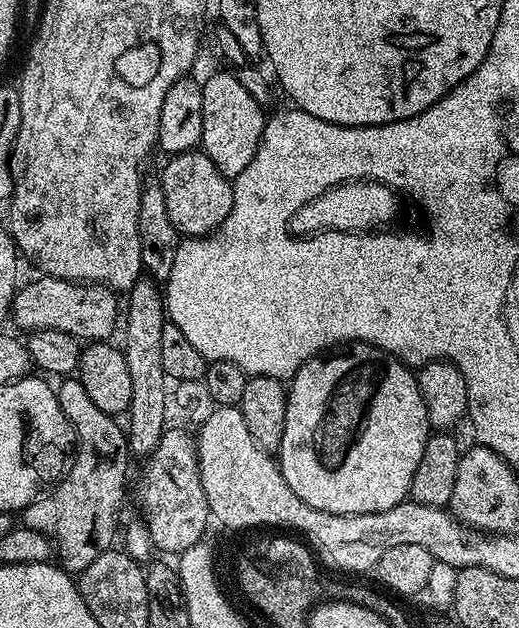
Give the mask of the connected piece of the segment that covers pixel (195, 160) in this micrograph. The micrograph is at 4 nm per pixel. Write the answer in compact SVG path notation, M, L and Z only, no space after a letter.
M192 151L189 153L177 153L166 158L167 166L161 172L163 190L165 191L165 207L169 210L169 220L173 222L173 227L184 237L205 237L208 233L214 233L219 224L229 215L233 207L233 184L202 151Z

